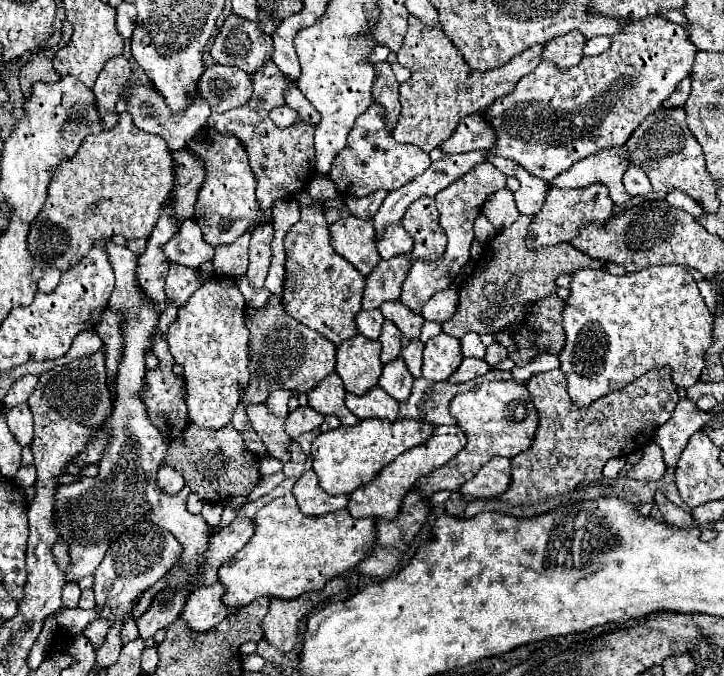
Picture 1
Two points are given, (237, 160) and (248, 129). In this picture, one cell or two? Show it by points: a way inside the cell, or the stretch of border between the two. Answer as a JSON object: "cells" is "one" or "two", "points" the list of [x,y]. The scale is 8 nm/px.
{"cells":"two","points":[[207,125],[221,133],[233,134],[242,143],[248,155],[252,172],[257,180],[255,195],[260,203],[261,210]]}

